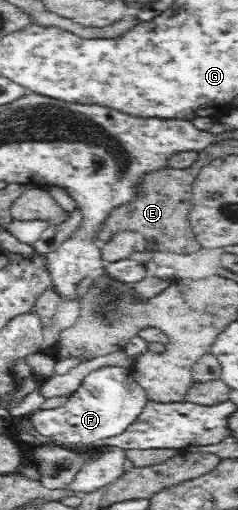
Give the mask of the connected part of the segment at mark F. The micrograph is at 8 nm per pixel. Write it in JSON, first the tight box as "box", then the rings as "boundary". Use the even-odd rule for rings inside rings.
{"box":[29,366,149,489],"boundary":[[[107,366],[93,371],[83,378],[78,389],[73,394],[69,395],[67,403],[63,407],[57,409],[36,410],[29,415],[29,423],[35,431],[43,437],[49,437],[49,443],[35,444],[33,451],[33,467],[37,472],[39,481],[49,489],[65,489],[75,479],[76,473],[81,472],[84,465],[89,461],[99,460],[104,456],[103,447],[108,447],[107,441],[117,436],[121,436],[143,413],[148,405],[149,399],[145,389],[142,389],[139,383],[133,377],[133,369],[124,367]],[[83,445],[85,451],[73,451],[71,447]]]}

